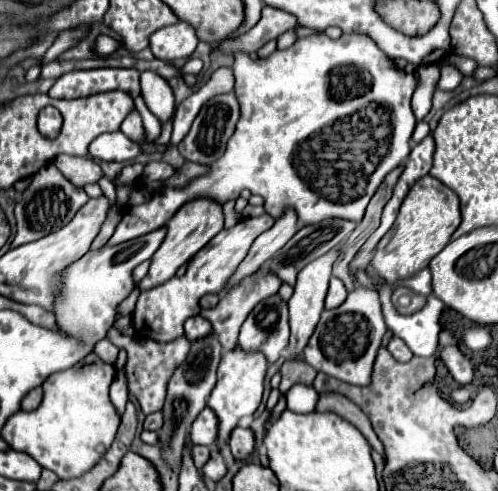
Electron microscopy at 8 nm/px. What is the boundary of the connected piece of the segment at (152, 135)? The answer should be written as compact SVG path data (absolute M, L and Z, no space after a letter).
M138 96L134 102L136 102L136 106L140 106L140 116L144 120L146 138L148 138L148 142L154 142L158 138L158 134L160 134L160 120L148 110L148 106L146 106L146 102L144 102L142 96Z

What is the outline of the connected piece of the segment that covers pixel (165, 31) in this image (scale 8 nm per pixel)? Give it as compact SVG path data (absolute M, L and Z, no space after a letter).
M176 22L172 26L164 26L160 32L150 36L150 50L158 60L172 62L178 58L190 58L196 50L198 38L190 24Z

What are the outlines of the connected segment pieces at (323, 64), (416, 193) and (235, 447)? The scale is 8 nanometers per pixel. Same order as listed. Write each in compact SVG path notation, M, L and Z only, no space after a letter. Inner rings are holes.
M326 34L306 36L286 50L276 50L268 58L254 60L246 52L234 52L232 68L242 116L236 124L234 136L228 140L224 156L208 166L208 174L190 180L186 186L162 186L160 192L144 204L128 208L116 226L110 244L120 244L166 226L168 220L190 200L210 198L218 204L226 204L228 200L236 200L244 188L264 198L264 210L272 218L280 218L288 208L292 208L300 226L318 224L326 218L360 222L384 176L400 166L410 154L408 142L416 126L410 100L418 80L412 74L398 70L366 34L342 34L338 40L330 40ZM370 104L382 106L382 112L370 112L368 116L364 110ZM354 116L358 116L358 122L352 120Z
M432 176L418 180L406 194L394 226L376 246L372 266L390 284L400 278L410 278L418 270L426 268L430 260L450 242L450 236L460 224L460 200L458 196Z
M234 428L228 444L230 444L230 452L236 460L246 460L246 458L250 458L250 454L254 450L254 434L248 428Z

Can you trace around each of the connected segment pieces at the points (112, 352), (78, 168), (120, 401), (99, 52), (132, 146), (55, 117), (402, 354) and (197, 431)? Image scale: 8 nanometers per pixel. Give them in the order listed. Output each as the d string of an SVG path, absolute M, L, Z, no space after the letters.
M102 340L96 344L96 354L106 360L108 364L114 364L116 362L116 356L118 356L118 348L114 344L110 344L108 340Z
M56 156L54 158L54 166L78 188L86 186L86 184L96 184L104 172L98 166L98 162L94 162L92 158L78 158L78 156Z
M124 368L116 370L114 382L110 384L110 400L116 406L118 414L122 414L124 406L126 406L126 400L128 400L128 386L126 386L126 372L124 372Z
M102 34L102 36L96 38L96 42L94 42L94 46L92 46L92 52L94 52L96 56L110 56L116 48L118 48L118 42L116 42L114 38Z
M122 132L98 136L90 144L88 152L94 160L106 160L106 162L124 162L124 160L132 160L138 154L142 154L140 146L132 140L128 140Z
M40 112L40 116L38 116L38 130L40 130L46 138L58 136L60 126L62 126L62 116L60 116L60 112Z
M392 336L392 340L390 340L390 344L388 344L388 352L398 360L398 362L408 362L408 360L412 360L412 350L406 346L406 342L404 340L400 340L400 338L396 338L396 336Z
M204 408L198 418L192 422L188 438L192 444L202 444L212 448L216 442L216 430L218 430L218 420L210 408Z

